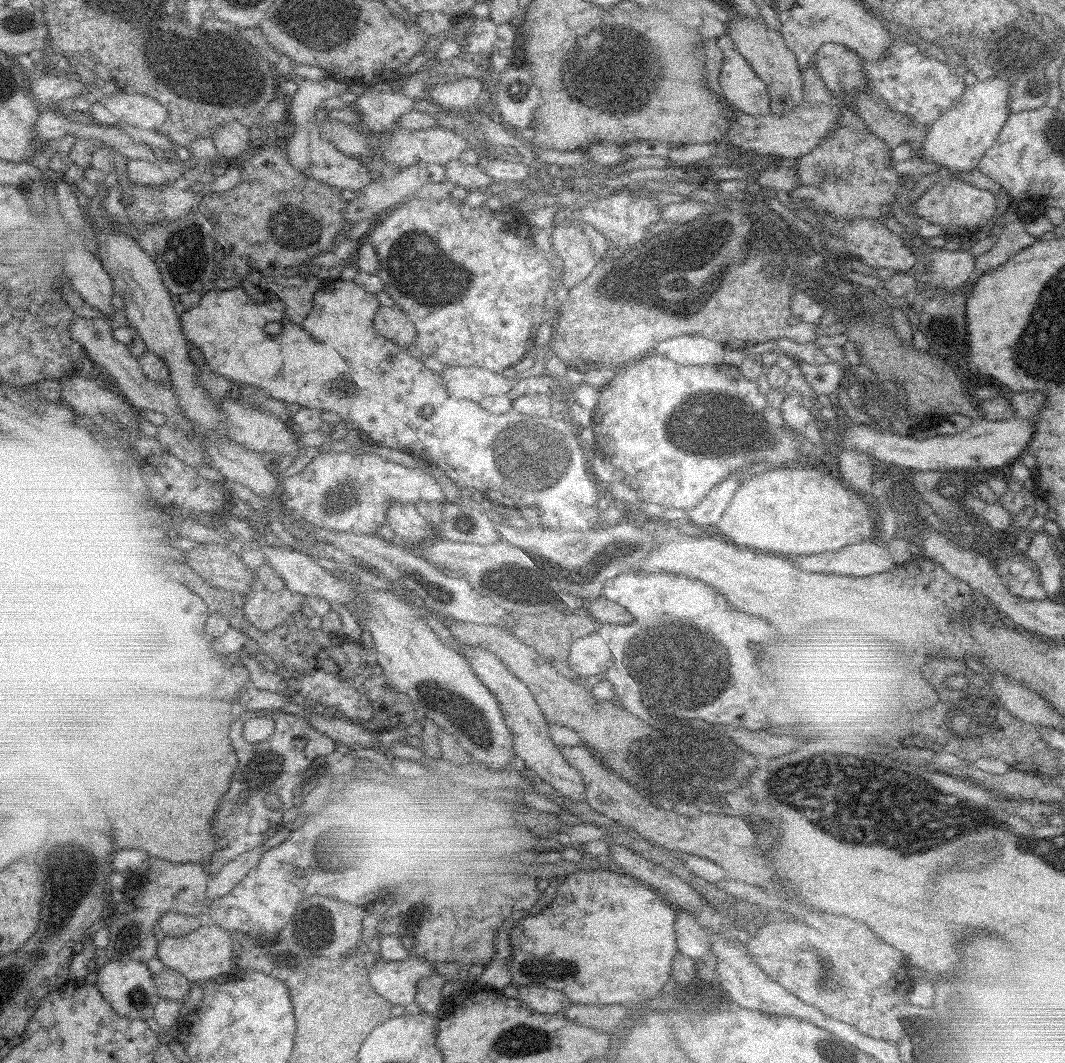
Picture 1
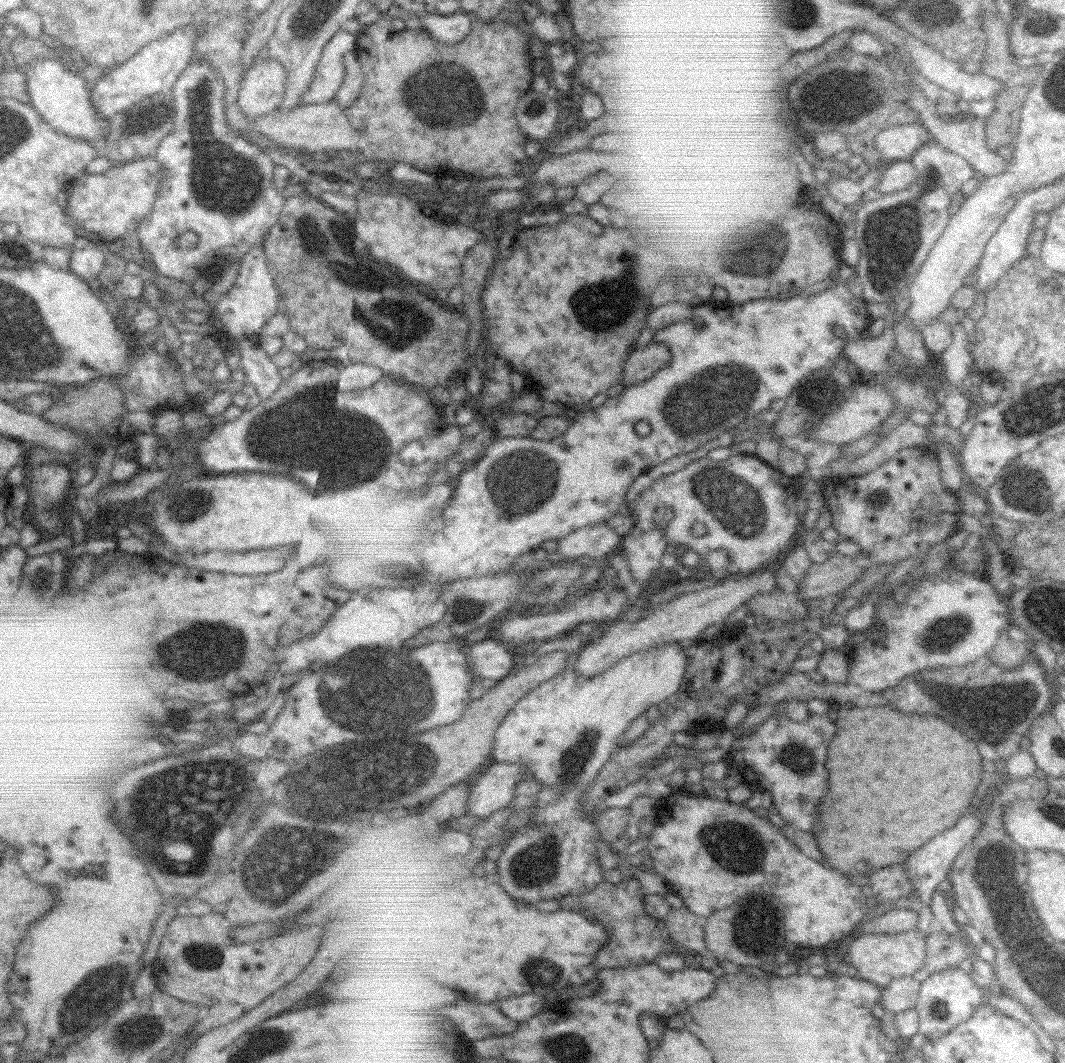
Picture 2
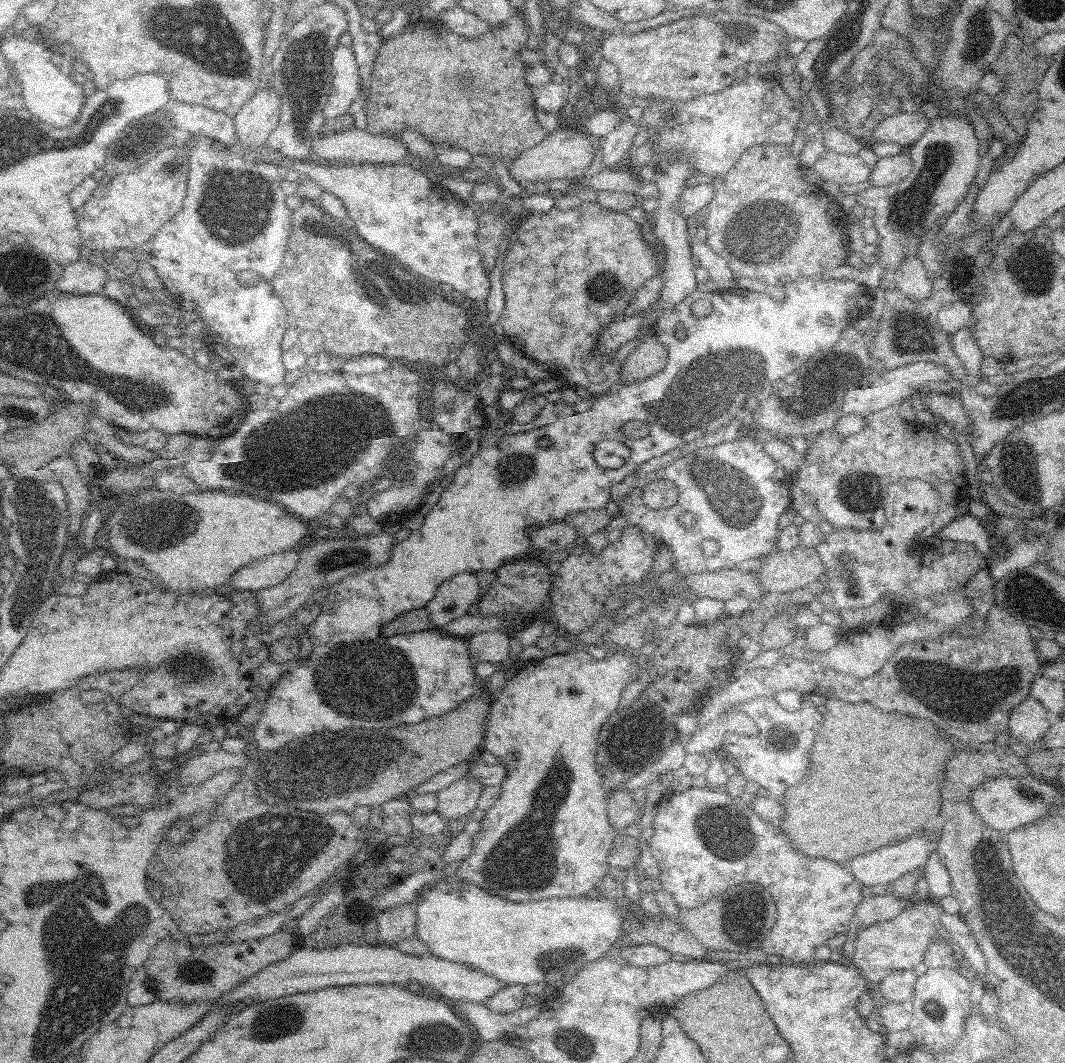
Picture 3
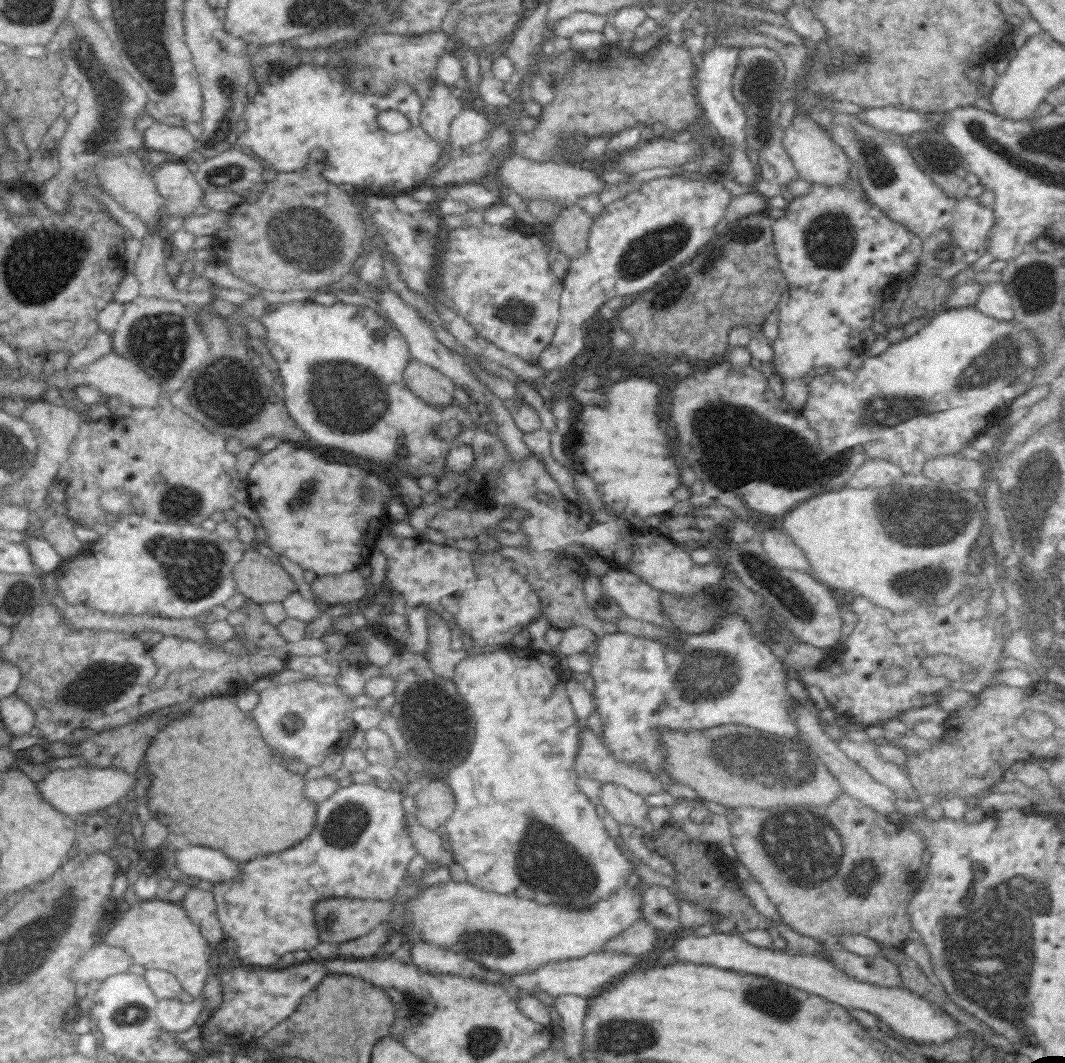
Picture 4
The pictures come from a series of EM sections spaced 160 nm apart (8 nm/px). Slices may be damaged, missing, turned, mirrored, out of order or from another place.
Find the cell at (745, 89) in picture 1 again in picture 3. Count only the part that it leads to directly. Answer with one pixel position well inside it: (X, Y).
(345, 75)

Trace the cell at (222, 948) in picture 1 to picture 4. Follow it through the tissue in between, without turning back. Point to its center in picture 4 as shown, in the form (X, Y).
(159, 935)

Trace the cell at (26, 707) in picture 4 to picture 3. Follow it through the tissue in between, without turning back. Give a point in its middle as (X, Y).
(1027, 722)

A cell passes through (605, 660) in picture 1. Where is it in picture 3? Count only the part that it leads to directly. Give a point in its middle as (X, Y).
(493, 646)

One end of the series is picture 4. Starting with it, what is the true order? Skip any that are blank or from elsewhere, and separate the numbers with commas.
4, 3, 2, 1

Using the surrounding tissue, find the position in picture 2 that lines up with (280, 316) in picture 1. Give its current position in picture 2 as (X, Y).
(792, 319)

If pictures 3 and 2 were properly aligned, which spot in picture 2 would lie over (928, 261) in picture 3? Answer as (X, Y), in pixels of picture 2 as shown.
(914, 276)

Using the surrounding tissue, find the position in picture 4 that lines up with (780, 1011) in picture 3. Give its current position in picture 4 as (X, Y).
(289, 1004)

